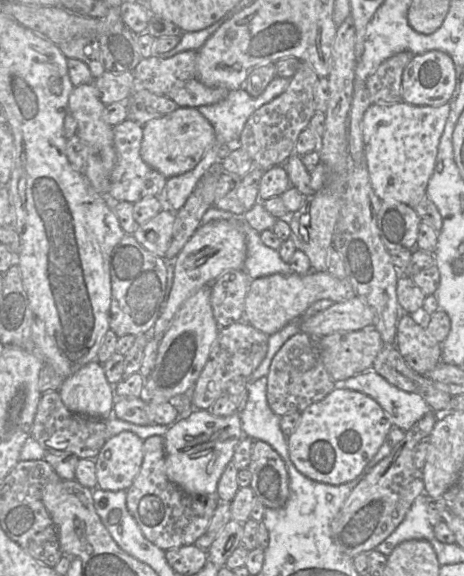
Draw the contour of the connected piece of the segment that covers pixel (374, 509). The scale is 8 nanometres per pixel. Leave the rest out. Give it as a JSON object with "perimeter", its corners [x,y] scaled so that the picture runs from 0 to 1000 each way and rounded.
{"perimeter":[[[927,712],[901,729],[843,786],[817,800],[746,865],[711,913],[718,939],[737,960],[765,967],[808,955],[869,905],[897,863],[914,856],[912,821],[892,807],[890,785],[903,767],[922,762],[953,717]]]}

